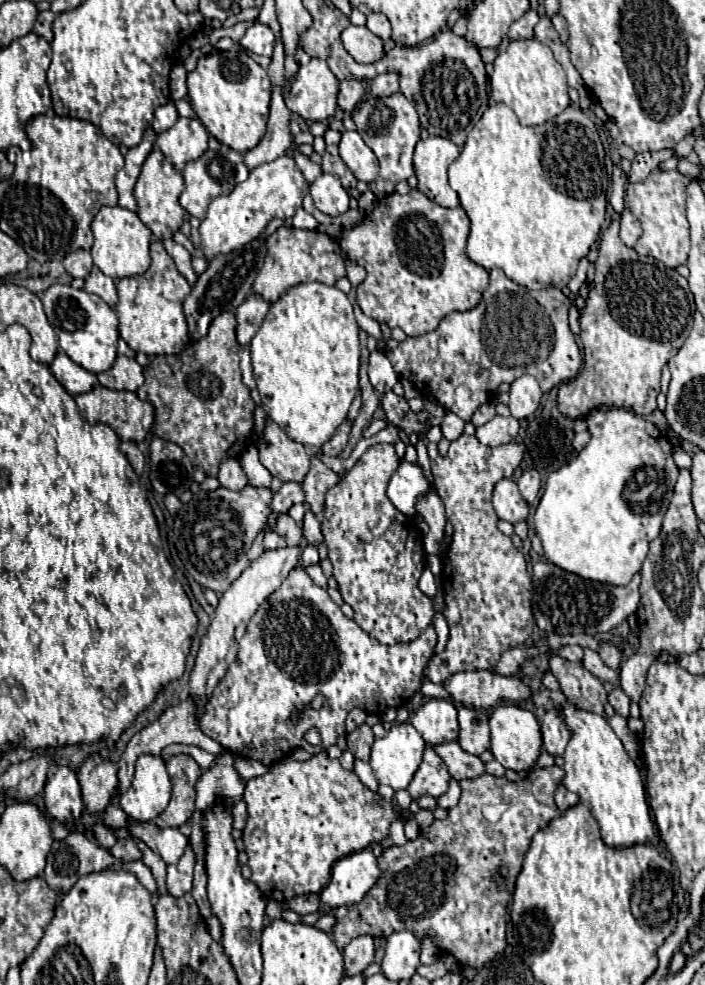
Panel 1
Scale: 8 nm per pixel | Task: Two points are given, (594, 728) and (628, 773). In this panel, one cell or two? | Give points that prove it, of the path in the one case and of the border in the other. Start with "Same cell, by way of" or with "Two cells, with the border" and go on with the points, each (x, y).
Same cell, by way of (605, 751)

